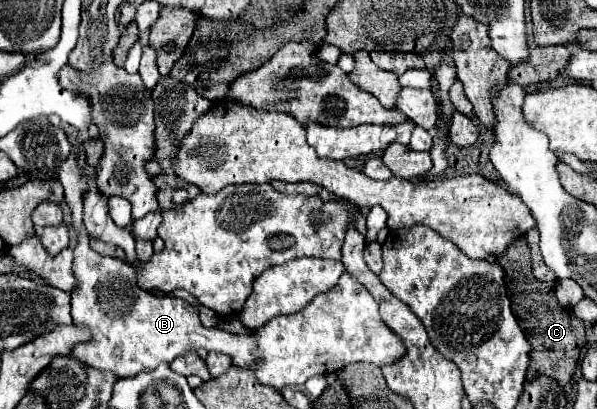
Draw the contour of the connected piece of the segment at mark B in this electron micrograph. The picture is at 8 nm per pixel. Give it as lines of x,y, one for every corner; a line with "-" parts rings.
66,126
66,136
68,136
68,142
72,144
72,150
70,150
68,158
62,162
58,178
64,186
66,204
72,212
72,226
78,232
78,244
74,248
74,266
72,268
74,268
74,274
80,284
72,292
72,318
76,324
84,324
92,330
92,340
86,344
78,344
72,352
74,358
78,358
82,364
92,366
102,372
114,372
120,378
130,378
130,376
136,376
138,372
154,370
162,362
172,362
174,356
182,356
182,352
186,352
186,350
204,348
208,352
216,350
216,352
230,356
232,364
238,368
254,368
256,378
262,384
272,386
272,388
284,388
284,386
302,386
310,376
316,376
316,374
326,376
326,374
338,372
344,366
354,364
354,362
368,362
368,364
374,364
380,368
380,366
398,362
406,354
406,346
404,346
402,338
394,330
390,330
386,324
382,324
382,318
378,314
378,302
348,272
344,272
340,276
338,284
330,292
316,296
304,310
294,312
294,314
278,314
270,322
266,322
262,328
256,328
252,334
232,334
220,326
206,328
206,326
202,326
202,322
198,318
198,308
188,304
186,300
180,300
174,296
160,298
160,296
154,296
152,292
142,292
134,284
134,270
126,262
122,262
118,258
102,256
90,248
90,236
82,222
82,214
84,214
82,200
84,200
88,184
82,176
82,168
78,166
80,132
72,126

